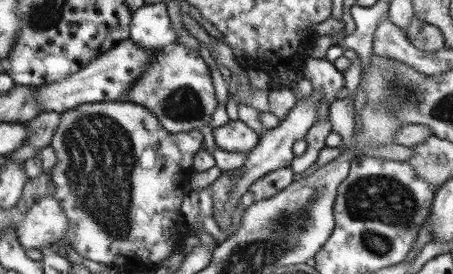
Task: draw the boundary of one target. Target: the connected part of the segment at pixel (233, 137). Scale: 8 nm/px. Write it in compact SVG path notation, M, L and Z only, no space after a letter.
M228 120L220 127L211 128L215 147L227 152L248 152L258 141L255 131L252 131L240 120Z

